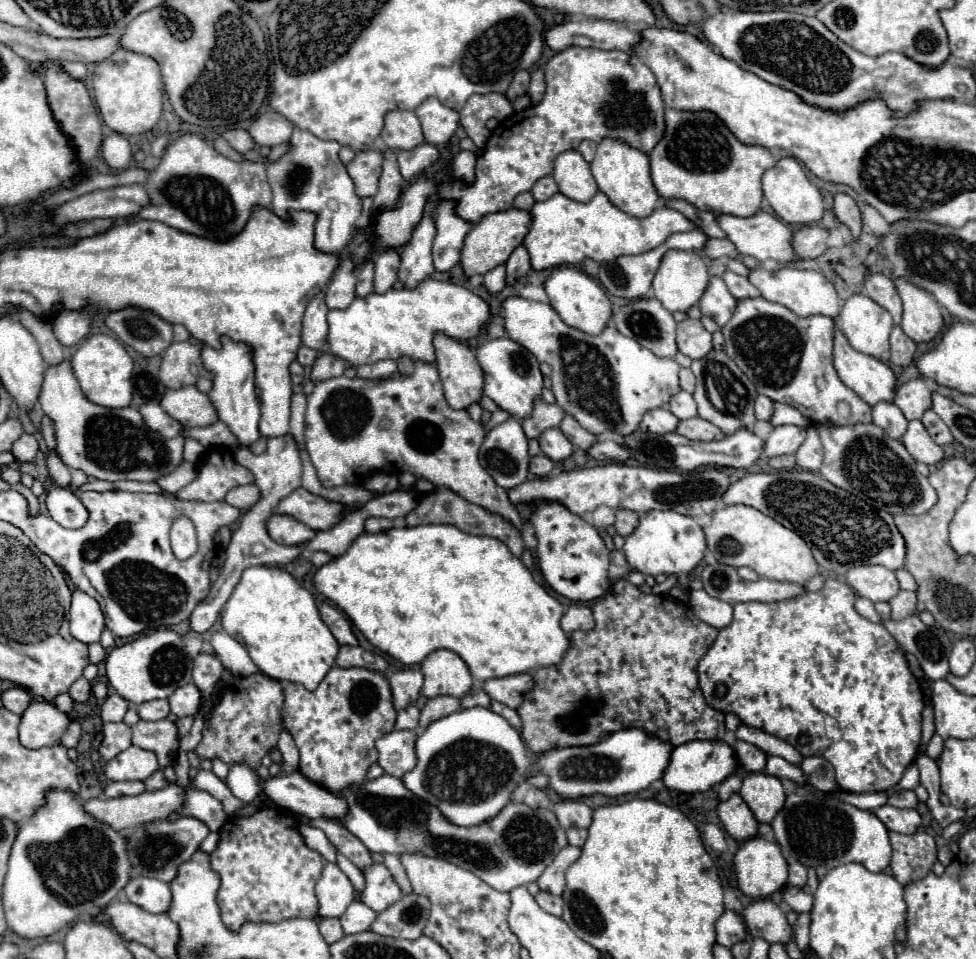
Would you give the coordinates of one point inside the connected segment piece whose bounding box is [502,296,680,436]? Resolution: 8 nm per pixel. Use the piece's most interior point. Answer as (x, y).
(607, 382)

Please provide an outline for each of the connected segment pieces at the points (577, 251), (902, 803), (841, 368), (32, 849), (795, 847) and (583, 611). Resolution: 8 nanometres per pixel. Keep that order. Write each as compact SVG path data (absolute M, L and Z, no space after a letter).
M598 192L590 202L576 202L564 194L554 194L548 200L536 202L530 210L532 226L524 238L524 246L530 252L532 268L546 270L564 264L578 264L584 258L596 262L608 262L624 254L642 254L660 246L670 234L694 230L682 212L674 208L658 208L650 216L636 218L616 208L604 192Z
M900 790L900 792L894 792L892 796L888 796L888 804L896 806L896 808L916 808L918 798L912 790Z
M834 326L834 368L840 376L840 380L850 386L864 402L868 402L870 406L878 404L878 402L892 402L894 394L896 394L896 376L894 372L880 362L878 358L872 358L868 354L862 354L858 350L854 350L846 336L842 334L842 330L838 326Z
M48 790L46 802L22 824L10 852L8 872L2 884L2 900L6 922L22 938L46 938L60 932L80 914L92 914L118 896L118 892L132 878L132 862L126 850L126 836L108 824L100 824L94 816L84 812L82 800L70 790Z
M794 792L794 794L786 796L784 808L772 820L772 828L774 828L774 834L776 834L780 848L806 866L816 868L816 866L824 864L826 868L836 868L836 866L842 866L848 862L858 862L858 864L866 866L870 872L882 872L890 864L892 850L890 850L886 826L874 816L874 812L860 810L852 804L844 804L838 800L820 800L820 798L806 794L806 792Z
M572 604L562 618L564 632L592 630L592 628L594 628L594 616L592 616L590 606L586 606L586 604Z

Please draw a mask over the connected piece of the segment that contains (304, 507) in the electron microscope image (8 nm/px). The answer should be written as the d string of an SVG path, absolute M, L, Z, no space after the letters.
M298 488L296 492L280 500L272 514L292 516L312 530L328 530L344 516L344 510L340 504L328 502L316 494L310 494L304 488Z

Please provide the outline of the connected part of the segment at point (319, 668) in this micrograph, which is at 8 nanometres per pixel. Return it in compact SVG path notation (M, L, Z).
M252 566L242 572L238 586L222 612L222 628L246 644L252 662L274 680L288 680L314 690L334 666L340 644L322 622L313 594L284 568Z

